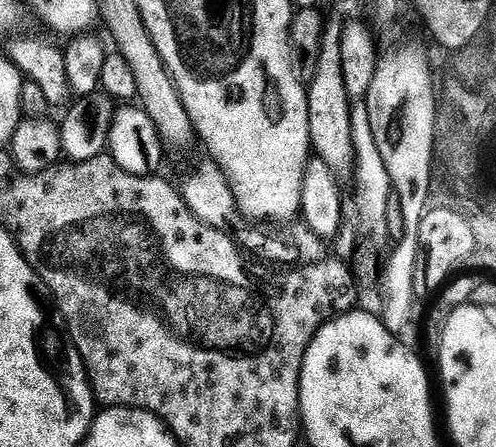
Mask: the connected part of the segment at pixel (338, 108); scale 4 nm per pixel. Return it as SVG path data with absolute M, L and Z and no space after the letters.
M326 20L321 41L321 57L317 57L317 77L307 87L307 104L309 105L309 129L314 152L330 165L336 173L354 170L355 146L351 113L353 101L345 89L345 69L341 69L341 49L343 48L344 20Z

